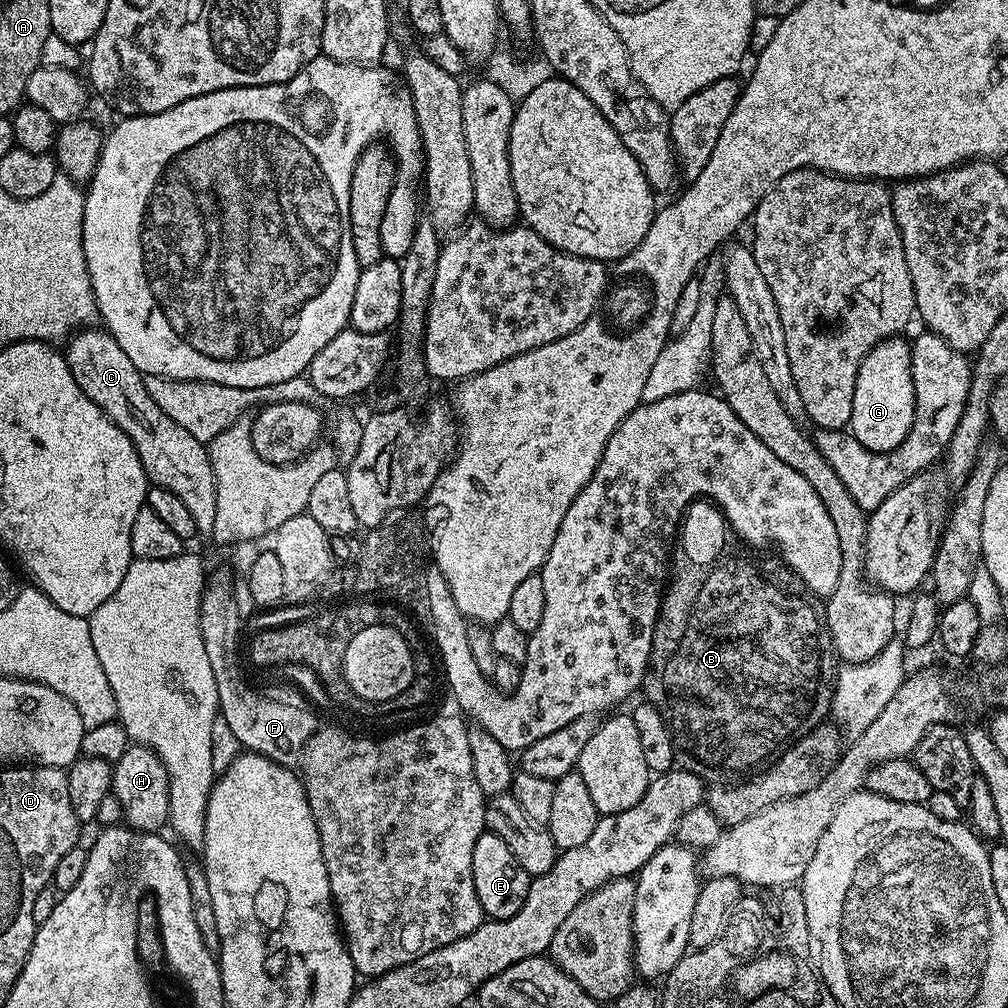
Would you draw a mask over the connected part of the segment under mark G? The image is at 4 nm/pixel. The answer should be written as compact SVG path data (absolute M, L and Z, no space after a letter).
M903 335L878 342L862 360L854 386L854 406L848 428L866 450L889 452L906 438L916 413L912 377L912 345Z

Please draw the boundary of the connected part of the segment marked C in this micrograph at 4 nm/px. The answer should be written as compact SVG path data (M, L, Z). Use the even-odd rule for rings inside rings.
M89 326L79 329L67 337L67 344L68 348L63 349L64 361L70 366L70 374L74 374L74 382L78 382L82 394L86 394L86 398L90 398L90 402L94 402L101 408L114 422L114 426L118 426L118 430L122 430L122 434L130 438L149 481L157 488L170 490L170 494L178 494L178 498L182 498L186 510L190 510L194 518L197 533L201 537L204 535L204 538L211 537L214 530L214 513L218 506L218 494L207 447L158 408L146 392L144 373L134 366L134 362L130 362L130 358L126 358L126 350L122 350L122 346L118 346L116 339L103 327Z

